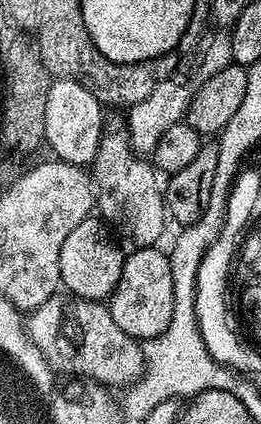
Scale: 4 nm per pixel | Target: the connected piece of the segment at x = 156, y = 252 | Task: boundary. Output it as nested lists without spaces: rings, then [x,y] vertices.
[[[142,246],[132,252],[134,254],[124,255],[122,275],[109,295],[107,305],[115,324],[119,324],[127,336],[138,340],[157,338],[171,324],[171,312],[175,308],[169,255],[157,246]]]

